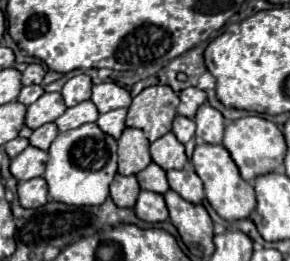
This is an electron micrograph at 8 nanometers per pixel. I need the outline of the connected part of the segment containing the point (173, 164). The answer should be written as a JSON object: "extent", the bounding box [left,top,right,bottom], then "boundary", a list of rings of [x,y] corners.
{"extent":[150,132,188,170],"boundary":[[[172,132],[150,144],[150,156],[164,170],[182,170],[188,162],[184,146],[176,140]]]}

